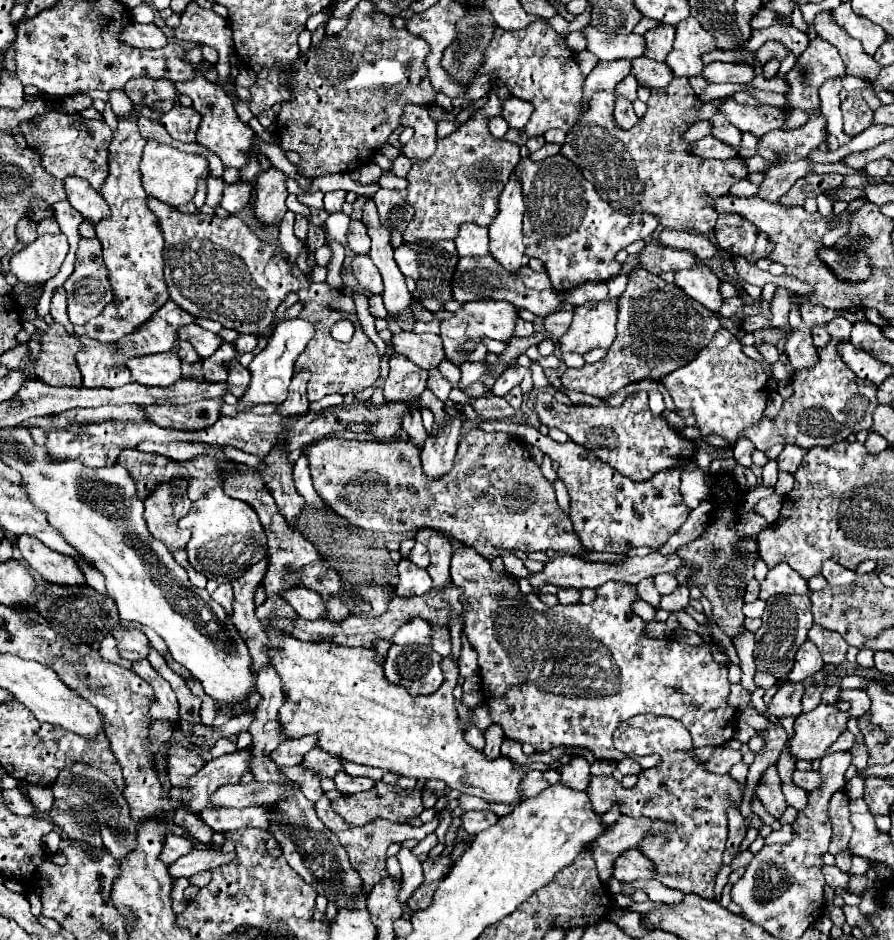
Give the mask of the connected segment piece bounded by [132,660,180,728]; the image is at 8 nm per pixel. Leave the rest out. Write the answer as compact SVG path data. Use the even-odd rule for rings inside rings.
M138 660L132 664L132 670L144 678L154 688L154 704L150 706L152 720L164 720L170 722L174 728L178 726L178 700L170 684L150 666L148 660Z

